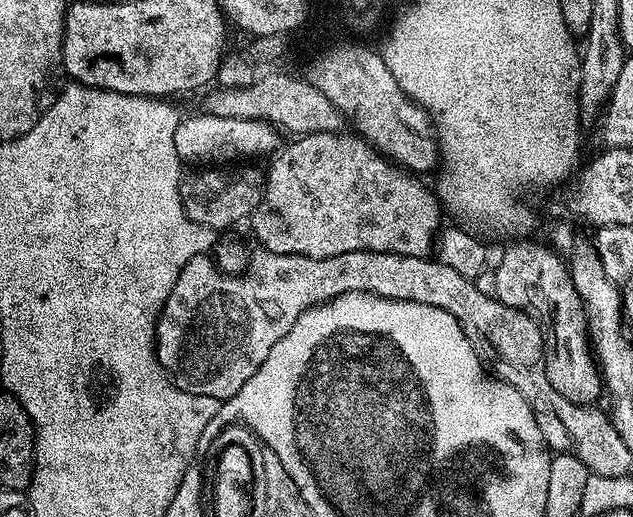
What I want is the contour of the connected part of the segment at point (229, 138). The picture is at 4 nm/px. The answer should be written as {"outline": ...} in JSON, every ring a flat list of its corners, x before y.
{"outline":[[209,114,189,116,176,126,176,154,190,166,218,166,225,156,242,156,238,158,254,158,250,156,266,156,277,153,279,129,265,120,245,120,244,118,220,118]]}

